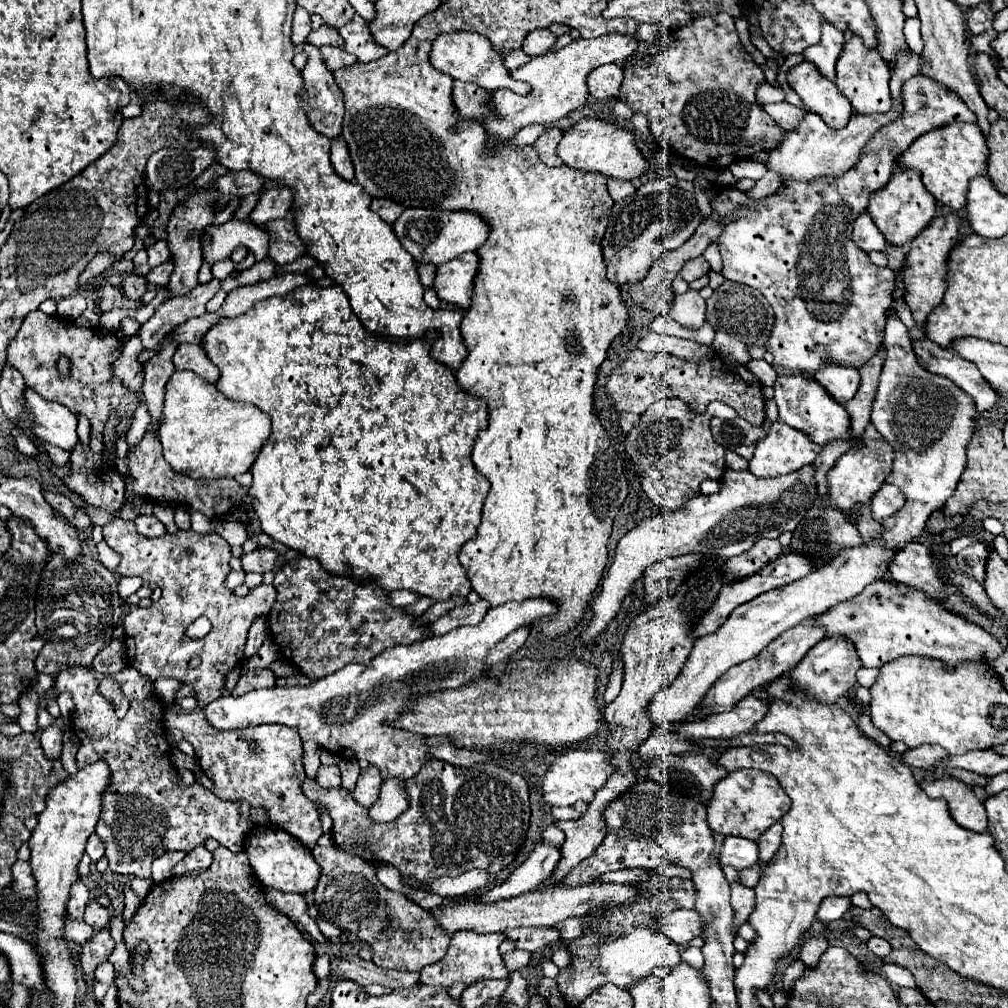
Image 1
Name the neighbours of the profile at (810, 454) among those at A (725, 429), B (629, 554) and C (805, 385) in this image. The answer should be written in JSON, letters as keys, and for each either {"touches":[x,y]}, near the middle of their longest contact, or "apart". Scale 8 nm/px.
{"A":{"touches":[756,444]},"B":{"touches":[778,476]},"C":{"touches":[800,430]}}

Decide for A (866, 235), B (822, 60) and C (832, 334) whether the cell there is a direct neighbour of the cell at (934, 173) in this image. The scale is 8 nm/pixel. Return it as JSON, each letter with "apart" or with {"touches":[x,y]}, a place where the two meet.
{"A":"apart","B":"apart","C":{"touches":[932,130]}}

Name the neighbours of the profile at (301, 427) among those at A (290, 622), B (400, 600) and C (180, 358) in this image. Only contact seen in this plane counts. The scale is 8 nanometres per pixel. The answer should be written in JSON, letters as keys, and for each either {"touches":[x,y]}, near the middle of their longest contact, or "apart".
{"A":{"touches":[345,575]},"B":{"touches":[407,590]},"C":{"touches":[212,362]}}

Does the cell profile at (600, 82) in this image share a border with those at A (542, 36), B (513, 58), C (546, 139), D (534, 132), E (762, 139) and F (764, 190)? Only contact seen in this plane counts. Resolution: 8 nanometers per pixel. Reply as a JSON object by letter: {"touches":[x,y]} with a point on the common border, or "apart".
{"A":"apart","B":"apart","C":"apart","D":"apart","E":{"touches":[620,82]},"F":"apart"}

